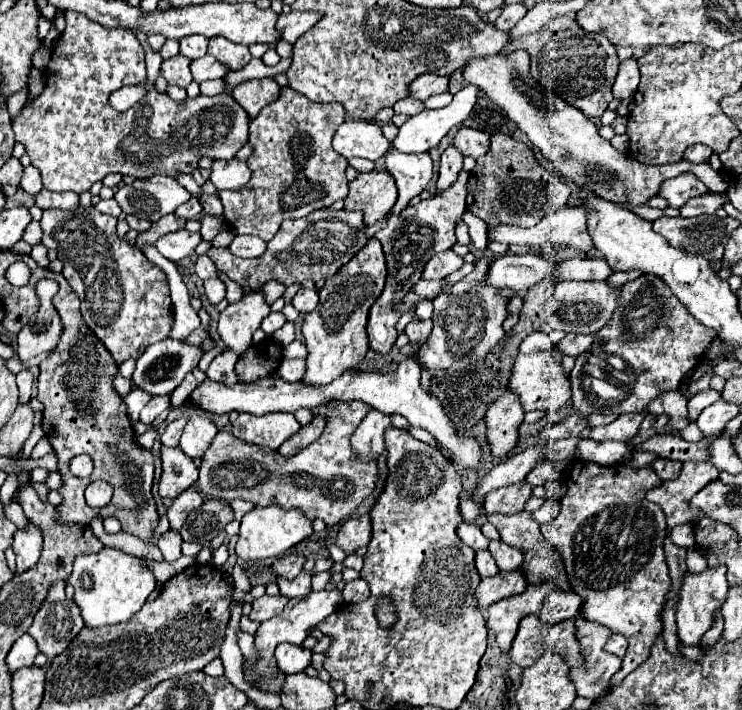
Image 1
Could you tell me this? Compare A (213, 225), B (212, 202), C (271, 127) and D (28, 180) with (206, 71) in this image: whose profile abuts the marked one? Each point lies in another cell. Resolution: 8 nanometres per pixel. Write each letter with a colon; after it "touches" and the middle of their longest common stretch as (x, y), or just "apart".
A: apart
B: apart
C: apart
D: apart

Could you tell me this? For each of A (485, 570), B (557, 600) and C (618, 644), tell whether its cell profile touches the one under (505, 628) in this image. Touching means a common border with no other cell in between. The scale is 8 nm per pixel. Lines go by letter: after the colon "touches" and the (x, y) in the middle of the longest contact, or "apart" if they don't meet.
A: apart
B: touches (544, 598)
C: apart

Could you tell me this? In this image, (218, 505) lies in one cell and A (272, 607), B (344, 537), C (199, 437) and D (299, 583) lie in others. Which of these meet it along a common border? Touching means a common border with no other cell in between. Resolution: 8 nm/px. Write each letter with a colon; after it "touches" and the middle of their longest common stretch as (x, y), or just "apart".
A: apart
B: apart
C: apart
D: apart

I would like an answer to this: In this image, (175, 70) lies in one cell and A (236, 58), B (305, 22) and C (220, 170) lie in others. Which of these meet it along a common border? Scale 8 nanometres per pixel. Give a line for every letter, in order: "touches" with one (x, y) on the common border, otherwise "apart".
A: apart
B: apart
C: apart

